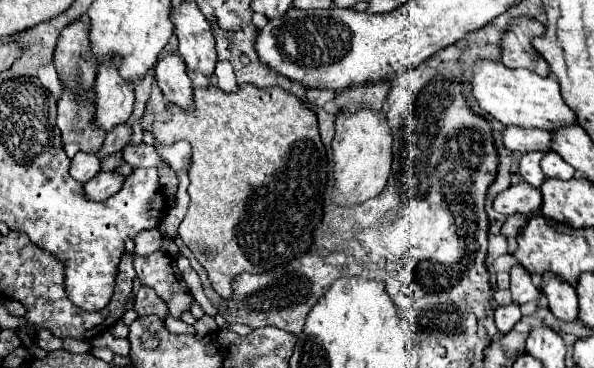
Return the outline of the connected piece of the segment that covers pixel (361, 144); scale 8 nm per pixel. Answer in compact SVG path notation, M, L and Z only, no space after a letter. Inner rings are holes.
M364 106L358 108L356 114L338 112L332 150L334 150L334 170L336 170L334 186L338 192L334 200L338 204L352 206L384 190L392 166L392 134L384 110L370 110Z

